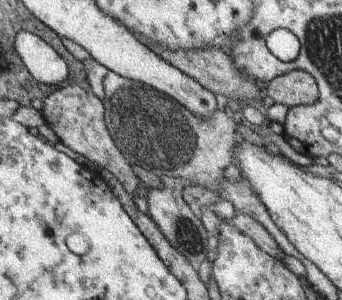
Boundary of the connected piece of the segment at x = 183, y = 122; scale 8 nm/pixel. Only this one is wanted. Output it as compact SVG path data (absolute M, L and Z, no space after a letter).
M108 70L103 79L105 107L105 124L116 147L127 157L127 160L140 166L147 166L159 177L171 175L184 177L194 184L202 185L212 191L220 192L224 177L224 169L234 164L233 147L237 138L236 125L238 116L216 110L207 118L193 114L186 106L177 102L160 90L137 82Z

